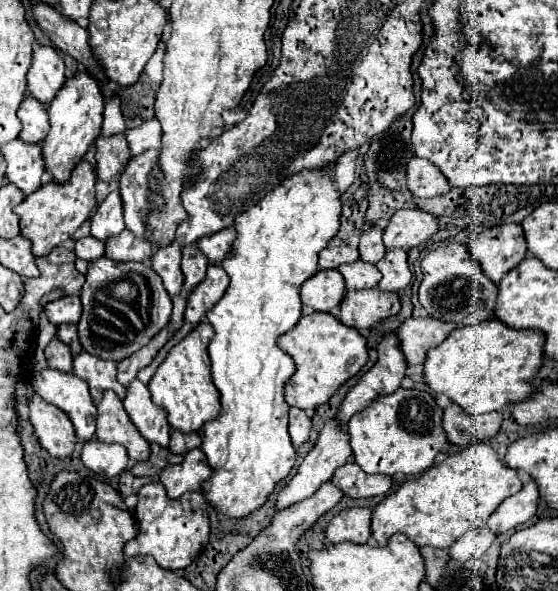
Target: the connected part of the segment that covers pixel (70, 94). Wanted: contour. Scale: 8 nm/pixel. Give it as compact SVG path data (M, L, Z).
M75 74L65 82L65 86L59 90L57 98L49 104L49 122L51 130L47 138L43 140L43 162L45 170L51 172L53 182L65 184L69 182L69 176L73 168L81 162L83 154L89 150L89 146L95 142L95 138L101 134L101 122L103 122L103 94L97 84L97 80L91 74Z

